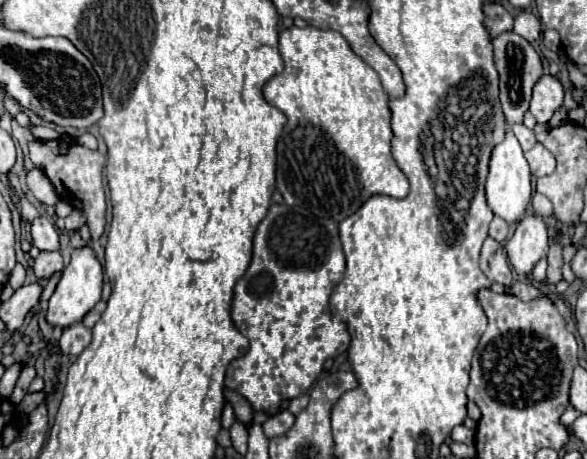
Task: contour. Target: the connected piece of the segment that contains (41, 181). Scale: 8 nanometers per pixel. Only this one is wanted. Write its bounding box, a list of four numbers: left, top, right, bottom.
[26,168,59,206]

